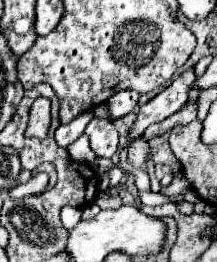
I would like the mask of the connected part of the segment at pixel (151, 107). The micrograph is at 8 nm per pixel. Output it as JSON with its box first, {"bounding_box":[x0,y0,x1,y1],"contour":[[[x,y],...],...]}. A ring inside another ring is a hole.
{"bounding_box":[131,68,195,138],"contour":[[[187,68],[181,76],[177,76],[163,92],[159,92],[153,100],[149,100],[145,106],[139,108],[139,116],[137,116],[137,122],[135,126],[131,128],[131,138],[139,138],[145,128],[149,124],[155,124],[155,122],[161,122],[165,120],[167,116],[179,112],[187,98],[189,98],[189,90],[191,90],[191,84],[193,84],[193,78],[195,78],[195,70],[193,68]]]}

